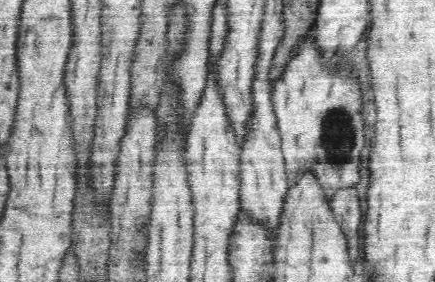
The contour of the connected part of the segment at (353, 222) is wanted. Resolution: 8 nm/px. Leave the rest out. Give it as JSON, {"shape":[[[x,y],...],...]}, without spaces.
{"shape":[[[356,189],[344,190],[335,195],[334,201],[329,203],[332,209],[334,222],[340,223],[340,231],[344,234],[344,239],[348,241],[348,261],[356,263],[360,257],[360,221],[362,221],[362,211],[360,199]]]}

